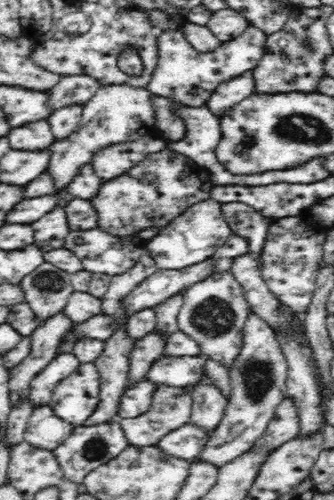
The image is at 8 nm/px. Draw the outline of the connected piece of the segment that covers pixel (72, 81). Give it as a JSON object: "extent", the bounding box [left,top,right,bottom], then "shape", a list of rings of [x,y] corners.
{"extent":[49,76,100,112],"shape":[[[64,76],[49,89],[49,109],[51,112],[74,105],[85,105],[93,97],[100,84],[92,76]]]}

